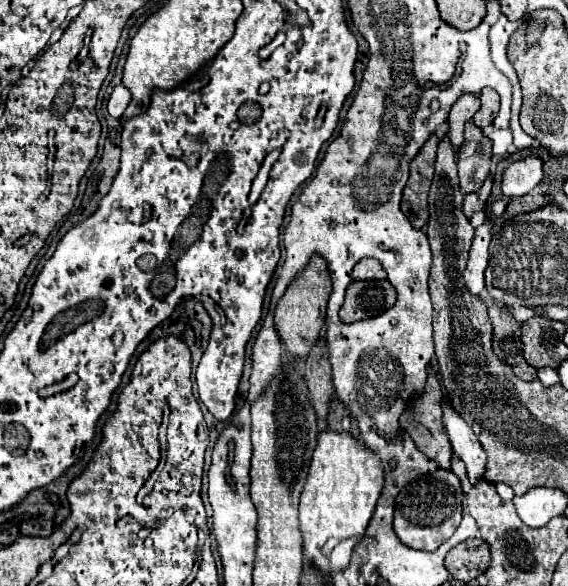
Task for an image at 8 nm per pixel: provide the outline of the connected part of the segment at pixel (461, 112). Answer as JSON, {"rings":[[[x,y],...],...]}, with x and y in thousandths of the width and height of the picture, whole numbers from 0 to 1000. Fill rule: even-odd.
{"rings":[[[819,162],[819,166],[808,166],[808,172],[801,172],[801,179],[794,183],[794,193],[790,193],[790,241],[794,241],[794,251],[798,258],[805,261],[812,244],[815,244],[815,217],[826,203],[833,203],[833,196],[843,189],[843,169],[840,166],[829,166],[829,162]]]}

